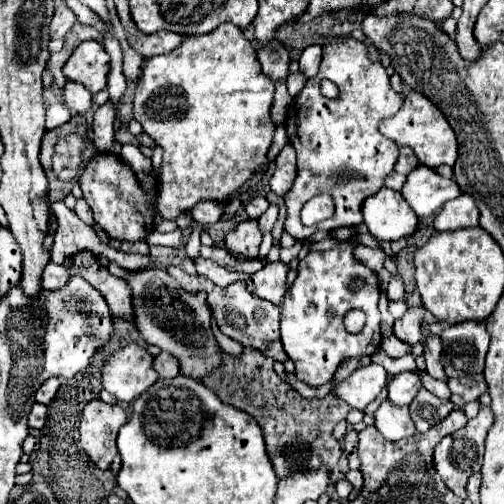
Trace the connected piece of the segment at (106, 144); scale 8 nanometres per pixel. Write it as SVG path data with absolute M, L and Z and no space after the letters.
M107 104L99 106L95 110L95 120L93 120L93 142L99 152L109 152L113 144L113 108Z

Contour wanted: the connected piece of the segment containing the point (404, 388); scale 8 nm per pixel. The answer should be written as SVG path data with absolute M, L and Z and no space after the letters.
M421 370L415 372L399 372L393 382L389 384L389 400L395 406L409 406L409 402L417 396L417 392L423 388L421 382Z

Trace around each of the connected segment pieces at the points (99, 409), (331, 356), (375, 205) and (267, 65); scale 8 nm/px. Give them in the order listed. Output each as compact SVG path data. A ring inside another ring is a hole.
M95 398L83 406L79 422L79 444L83 452L101 470L111 470L117 452L117 432L127 422L127 412L117 404L105 404Z
M337 230L335 236L341 244L333 250L311 252L299 262L299 276L289 288L289 298L281 304L283 348L295 364L297 378L309 386L327 384L343 360L371 356L381 348L381 314L377 312L377 294L381 294L379 278L353 258L353 246L347 244L347 240L355 236L353 230ZM357 278L363 278L365 286L351 290ZM349 310L363 310L367 316L365 326L357 334L345 330L343 316Z
M381 188L377 194L367 198L361 206L361 212L369 232L381 242L411 236L417 228L417 216L413 210L409 210L405 198L389 188Z
M277 40L259 48L257 56L259 56L259 62L263 66L265 76L269 76L271 82L279 84L279 82L287 80L287 76L289 76L289 54L287 54L287 50L281 48L281 44Z

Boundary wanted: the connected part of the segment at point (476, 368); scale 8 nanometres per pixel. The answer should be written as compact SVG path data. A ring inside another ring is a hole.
M461 322L443 330L443 366L449 378L481 374L489 348L485 322Z

